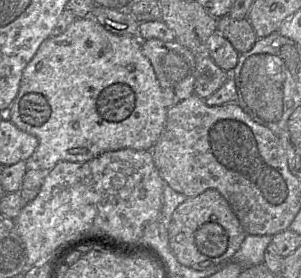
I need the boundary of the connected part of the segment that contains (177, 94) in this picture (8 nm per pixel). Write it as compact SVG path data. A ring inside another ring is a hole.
M148 39L141 48L153 66L166 108L194 94L197 55L176 40Z

